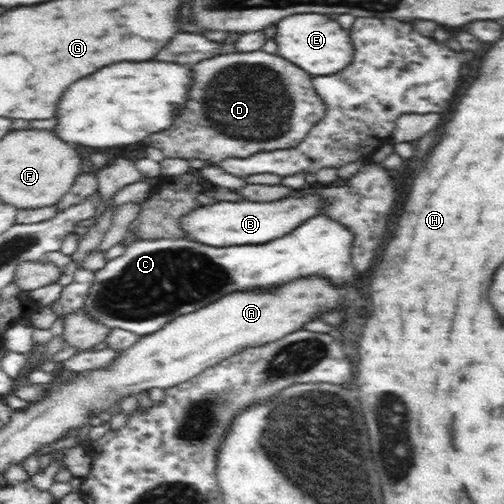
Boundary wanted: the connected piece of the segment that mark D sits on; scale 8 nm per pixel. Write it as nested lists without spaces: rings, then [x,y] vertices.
[[[261,50],[220,53],[192,64],[192,84],[188,85],[186,94],[190,94],[190,106],[180,110],[169,126],[170,130],[151,134],[146,140],[150,147],[162,151],[165,159],[198,158],[218,165],[227,158],[250,157],[260,153],[260,150],[293,149],[298,142],[305,140],[312,126],[318,124],[326,114],[325,103],[317,94],[310,74],[280,55]]]

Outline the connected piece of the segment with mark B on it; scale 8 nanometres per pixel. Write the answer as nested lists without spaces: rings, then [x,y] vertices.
[[[314,198],[274,200],[268,204],[262,202],[214,202],[214,204],[200,205],[190,214],[180,218],[182,229],[186,231],[186,238],[208,246],[227,247],[242,245],[261,245],[285,236],[316,214]]]

